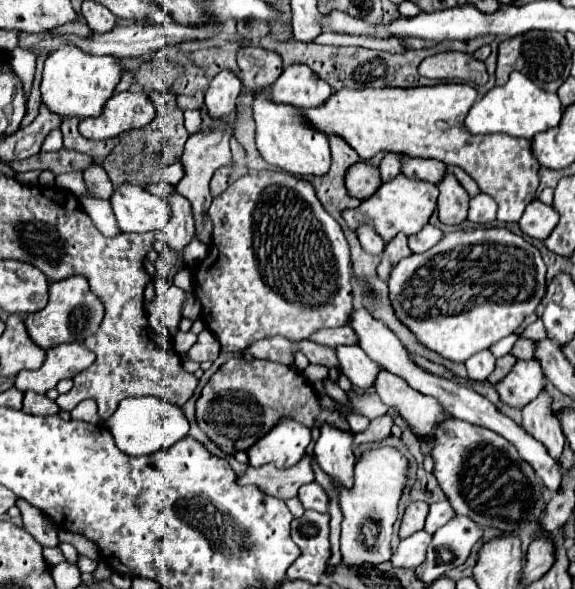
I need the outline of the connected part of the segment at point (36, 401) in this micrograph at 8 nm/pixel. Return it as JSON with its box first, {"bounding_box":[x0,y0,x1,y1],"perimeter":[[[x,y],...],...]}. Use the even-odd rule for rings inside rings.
{"bounding_box":[22,391,60,415],"perimeter":[[[26,391],[22,411],[30,413],[30,415],[56,415],[56,413],[60,413],[60,407],[54,401],[50,401],[46,395]]]}

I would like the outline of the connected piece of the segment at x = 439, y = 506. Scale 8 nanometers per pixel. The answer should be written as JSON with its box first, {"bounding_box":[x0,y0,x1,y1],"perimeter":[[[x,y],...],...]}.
{"bounding_box":[424,499,456,533],"perimeter":[[[448,499],[438,501],[438,503],[432,503],[424,529],[430,531],[430,533],[436,533],[442,525],[446,525],[446,523],[448,523],[450,519],[454,519],[454,517],[456,517],[456,511],[452,509],[452,505],[450,505]]]}

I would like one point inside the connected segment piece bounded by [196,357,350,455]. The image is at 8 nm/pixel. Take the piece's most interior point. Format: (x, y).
(242, 400)

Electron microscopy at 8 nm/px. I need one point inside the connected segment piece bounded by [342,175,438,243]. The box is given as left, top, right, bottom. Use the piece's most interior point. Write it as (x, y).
(402, 204)

